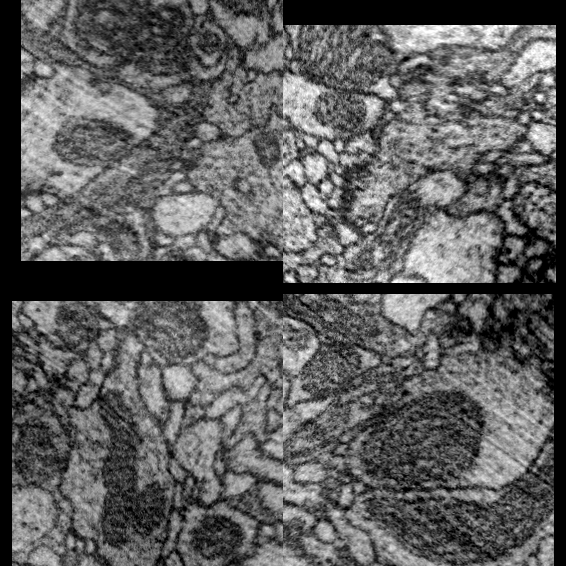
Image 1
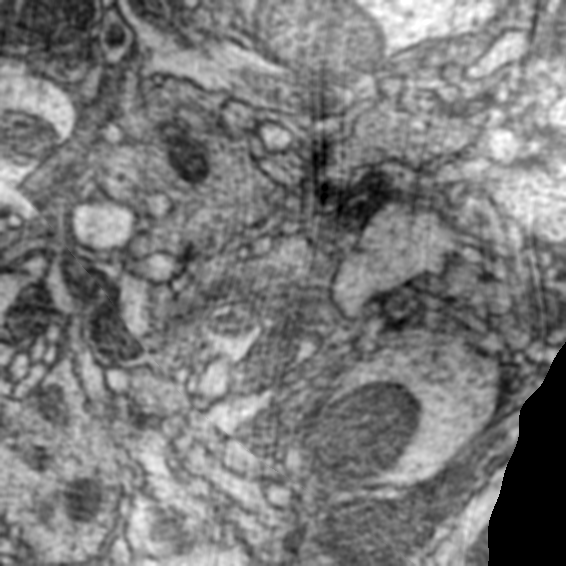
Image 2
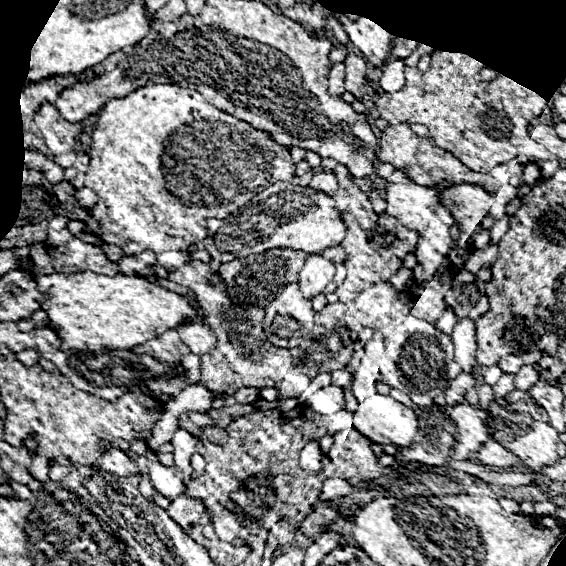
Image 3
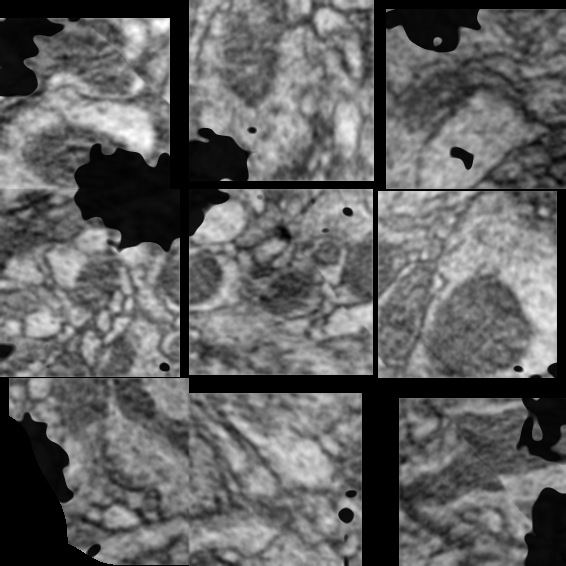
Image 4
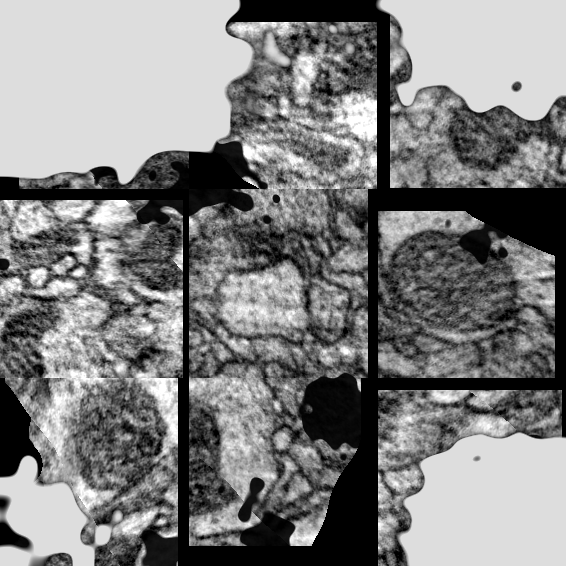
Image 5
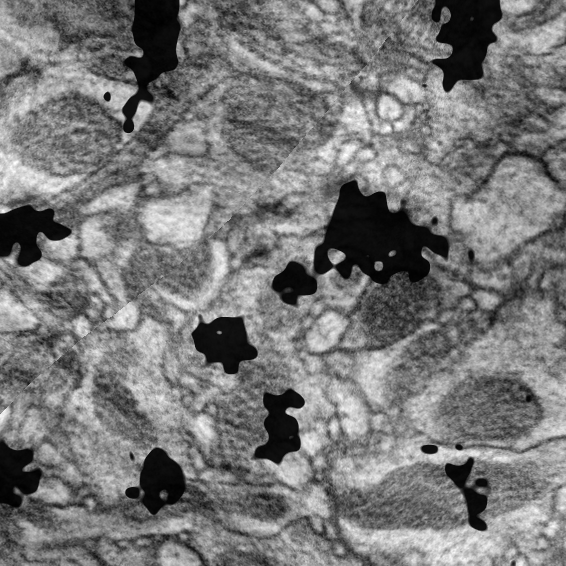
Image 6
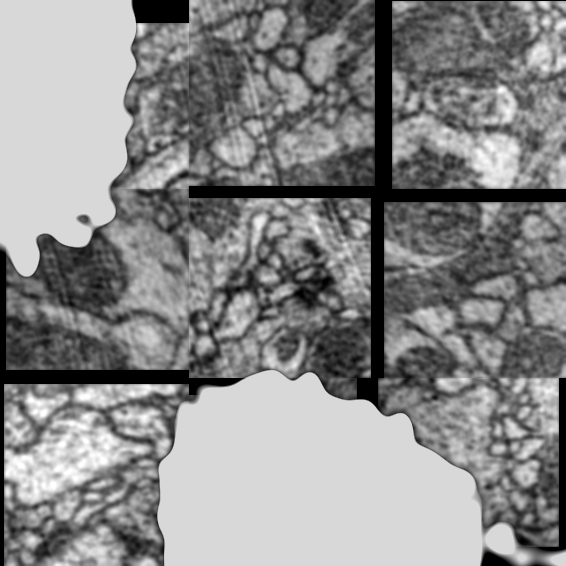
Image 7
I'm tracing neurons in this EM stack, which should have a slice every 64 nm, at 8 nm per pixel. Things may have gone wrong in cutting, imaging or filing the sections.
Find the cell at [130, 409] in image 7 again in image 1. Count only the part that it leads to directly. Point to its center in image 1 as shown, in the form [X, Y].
[539, 206]

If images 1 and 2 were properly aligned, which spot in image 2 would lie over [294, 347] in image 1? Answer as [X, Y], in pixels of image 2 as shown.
[235, 337]

